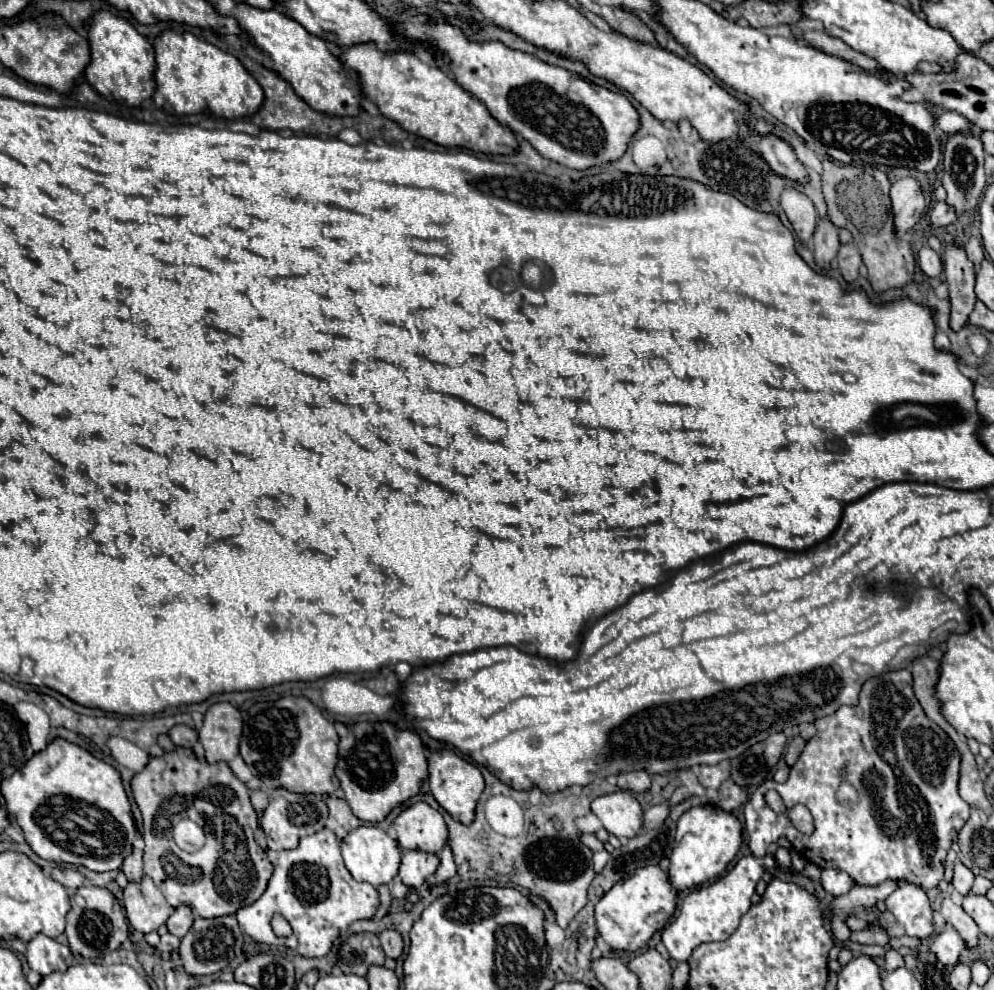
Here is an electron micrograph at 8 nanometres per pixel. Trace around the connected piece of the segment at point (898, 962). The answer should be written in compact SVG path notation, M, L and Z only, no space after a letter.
M888 949L884 953L884 961L886 961L886 965L884 965L886 971L894 971L894 969L898 969L898 967L904 965L904 959L902 959L902 955L896 949Z

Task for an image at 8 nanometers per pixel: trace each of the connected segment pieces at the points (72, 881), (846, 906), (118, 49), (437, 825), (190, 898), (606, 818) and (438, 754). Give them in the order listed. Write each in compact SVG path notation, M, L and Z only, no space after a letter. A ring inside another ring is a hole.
M54 867L50 877L54 881L58 881L60 885L64 885L68 891L76 891L78 887L84 885L84 877L78 871L70 869L70 867Z
M886 881L878 887L862 887L862 885L854 885L846 895L840 895L832 901L830 905L830 929L832 935L844 943L850 937L850 929L846 925L846 917L850 915L858 915L866 909L874 909L878 901L884 901L894 889L896 889L896 881Z
M96 11L88 19L86 29L90 45L90 63L84 69L86 81L106 99L122 101L128 107L138 107L144 99L150 99L150 91L154 91L154 83L150 83L150 75L154 75L154 47L134 25L116 13Z
M426 803L404 809L392 823L400 849L426 851L438 855L448 841L448 829L442 815Z
M178 747L174 753L164 753L162 757L150 757L144 771L136 773L132 779L132 793L144 817L144 873L156 883L172 907L186 905L192 909L194 917L214 919L224 915L234 915L238 909L252 905L266 889L270 881L270 861L266 859L262 847L254 841L254 831L258 829L258 815L250 805L250 795L246 785L236 779L226 763L206 763L196 757L192 749ZM180 819L196 821L206 833L206 845L200 855L190 855L172 839L172 827Z
M616 791L592 801L592 811L610 835L632 839L642 831L642 805L628 791Z
M434 751L428 757L428 785L430 785L430 793L434 795L434 799L438 801L438 805L448 811L452 815L454 821L462 823L462 825L470 825L474 821L474 809L478 803L478 797L484 789L484 779L482 773L478 771L478 767L462 757L458 757L454 751Z

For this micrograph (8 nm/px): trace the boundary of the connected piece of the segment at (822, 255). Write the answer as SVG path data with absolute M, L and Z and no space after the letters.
M828 217L820 219L818 227L812 235L812 249L814 249L814 259L816 259L818 267L828 267L832 263L832 259L836 257L838 247L840 247L838 227L834 227Z

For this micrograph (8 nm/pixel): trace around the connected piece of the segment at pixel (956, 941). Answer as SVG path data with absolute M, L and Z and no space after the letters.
M952 927L940 931L930 943L930 951L938 957L938 961L944 965L950 965L950 967L958 963L962 949L964 949L962 937Z

